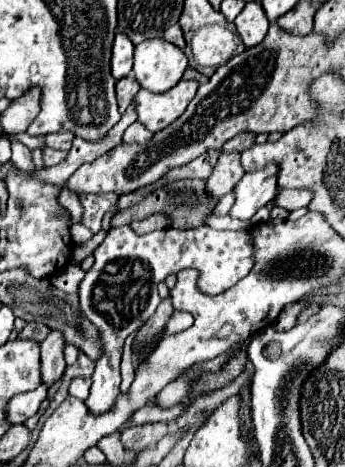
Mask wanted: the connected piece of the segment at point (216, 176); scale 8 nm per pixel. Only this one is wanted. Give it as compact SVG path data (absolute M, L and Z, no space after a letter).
M221 151L215 163L215 171L207 179L209 195L215 195L215 197L227 195L235 187L235 183L241 179L241 175L243 175L243 169L239 167L239 153Z

